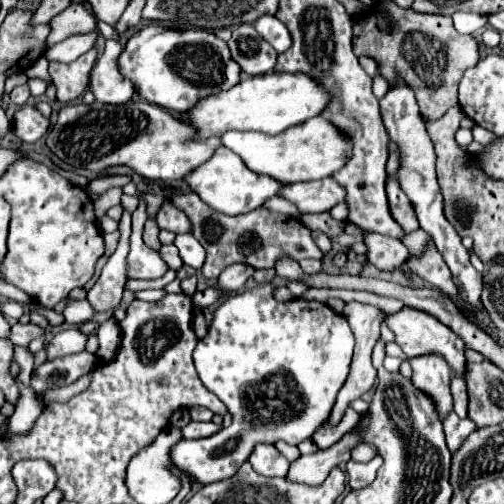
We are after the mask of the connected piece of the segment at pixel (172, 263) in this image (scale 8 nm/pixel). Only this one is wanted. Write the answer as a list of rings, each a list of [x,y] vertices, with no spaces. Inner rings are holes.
[[[163,245],[163,247],[161,247],[161,257],[165,259],[165,263],[167,263],[173,271],[181,269],[181,265],[183,265],[183,261],[181,261],[179,251],[177,251],[175,245]]]

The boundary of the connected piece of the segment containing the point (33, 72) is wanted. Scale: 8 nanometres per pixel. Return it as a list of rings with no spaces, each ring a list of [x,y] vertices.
[[[39,57],[27,71],[25,71],[27,77],[49,77],[47,73],[47,59],[45,57]]]

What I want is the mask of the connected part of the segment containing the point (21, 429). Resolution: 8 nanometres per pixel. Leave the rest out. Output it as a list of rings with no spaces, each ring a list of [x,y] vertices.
[[[19,383],[19,391],[21,391],[21,399],[17,401],[17,409],[9,417],[9,423],[7,423],[6,428],[13,435],[23,435],[29,429],[33,429],[33,425],[37,421],[37,415],[41,415],[41,411],[43,411],[43,403],[39,403],[35,391],[23,387],[21,383]]]

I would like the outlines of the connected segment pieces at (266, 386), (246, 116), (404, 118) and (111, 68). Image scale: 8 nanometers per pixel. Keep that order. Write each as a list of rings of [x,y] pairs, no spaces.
[[[257,285],[227,297],[215,309],[209,335],[195,347],[193,359],[199,379],[225,403],[233,415],[233,423],[215,435],[191,441],[181,439],[177,445],[173,445],[173,465],[187,471],[201,485],[233,477],[243,461],[249,459],[257,443],[275,443],[283,439],[289,445],[297,445],[309,439],[329,417],[335,397],[349,375],[355,337],[345,317],[319,301],[291,299],[287,303],[279,303],[273,293],[273,285]]]
[[[265,73],[265,77],[249,77],[243,79],[239,85],[231,87],[229,91],[221,91],[217,95],[201,99],[201,103],[189,111],[191,115],[191,125],[197,127],[199,137],[209,139],[209,137],[221,137],[221,133],[237,129],[237,131],[263,131],[267,135],[277,135],[283,133],[285,129],[303,123],[311,117],[317,117],[331,101],[331,93],[327,89],[321,89],[307,73]]]
[[[395,77],[395,85],[379,101],[379,109],[381,109],[381,119],[385,125],[385,131],[389,133],[391,141],[395,141],[399,145],[401,169],[397,173],[397,181],[399,181],[401,189],[405,191],[405,195],[409,197],[409,201],[413,203],[417,219],[421,223],[421,229],[425,229],[433,237],[437,251],[443,255],[445,263],[449,265],[449,269],[453,273],[453,281],[459,287],[461,299],[471,303],[471,305],[481,305],[479,297],[481,297],[481,279],[483,277],[469,263],[469,251],[463,247],[461,237],[457,235],[453,225],[443,215],[443,197],[441,197],[439,185],[437,185],[437,177],[435,177],[433,145],[431,145],[429,135],[425,131],[415,95],[409,89],[409,85],[405,85],[405,81],[401,81],[401,77]]]
[[[107,41],[105,51],[91,71],[91,91],[99,103],[105,105],[123,105],[131,101],[135,87],[119,71],[117,57],[121,55],[121,43]]]

